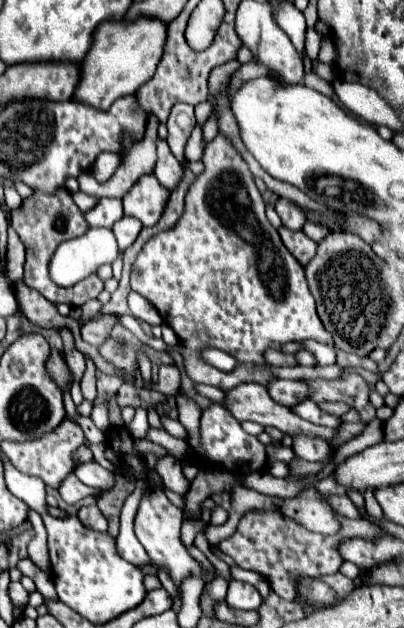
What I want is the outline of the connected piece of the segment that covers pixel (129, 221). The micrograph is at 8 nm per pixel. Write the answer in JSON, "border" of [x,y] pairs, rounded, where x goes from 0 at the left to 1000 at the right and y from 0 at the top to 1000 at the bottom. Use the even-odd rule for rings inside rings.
{"border":[[[322,344],[297,347],[297,350],[277,360],[277,369],[282,369],[287,385],[292,385],[292,392],[297,392],[302,401],[342,379],[347,366],[351,366],[351,357],[347,357],[337,347],[322,347]]]}

